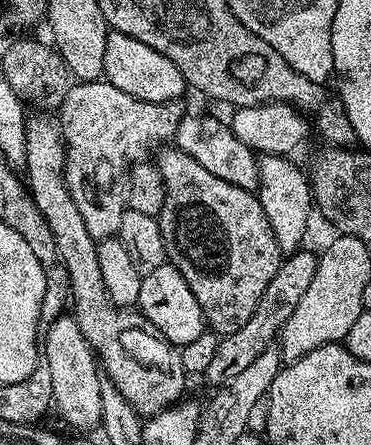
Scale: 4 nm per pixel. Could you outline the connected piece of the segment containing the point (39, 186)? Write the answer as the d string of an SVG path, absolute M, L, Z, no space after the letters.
M31 113L27 117L24 178L38 211L46 217L48 228L52 228L52 236L56 240L56 248L62 259L62 267L70 277L72 316L80 324L80 332L84 332L88 344L94 350L105 377L118 389L120 396L124 396L124 400L132 404L132 408L140 416L153 416L175 405L183 397L182 389L186 386L185 380L187 381L182 369L182 355L171 346L169 340L154 329L154 325L143 316L141 310L129 306L115 306L114 301L108 296L104 288L104 279L100 277L98 242L88 232L84 216L80 216L80 208L76 208L76 202L72 200L66 187L66 144L62 141L61 126L51 115L49 118L46 114Z

